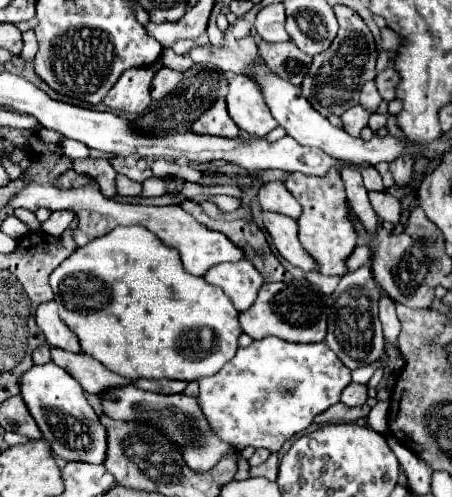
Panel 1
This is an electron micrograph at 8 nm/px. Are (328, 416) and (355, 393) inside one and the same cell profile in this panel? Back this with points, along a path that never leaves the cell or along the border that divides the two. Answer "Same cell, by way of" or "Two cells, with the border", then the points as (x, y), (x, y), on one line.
Two cells, with the border (338, 402), (345, 404), (349, 407), (361, 406), (362, 404), (366, 403)

